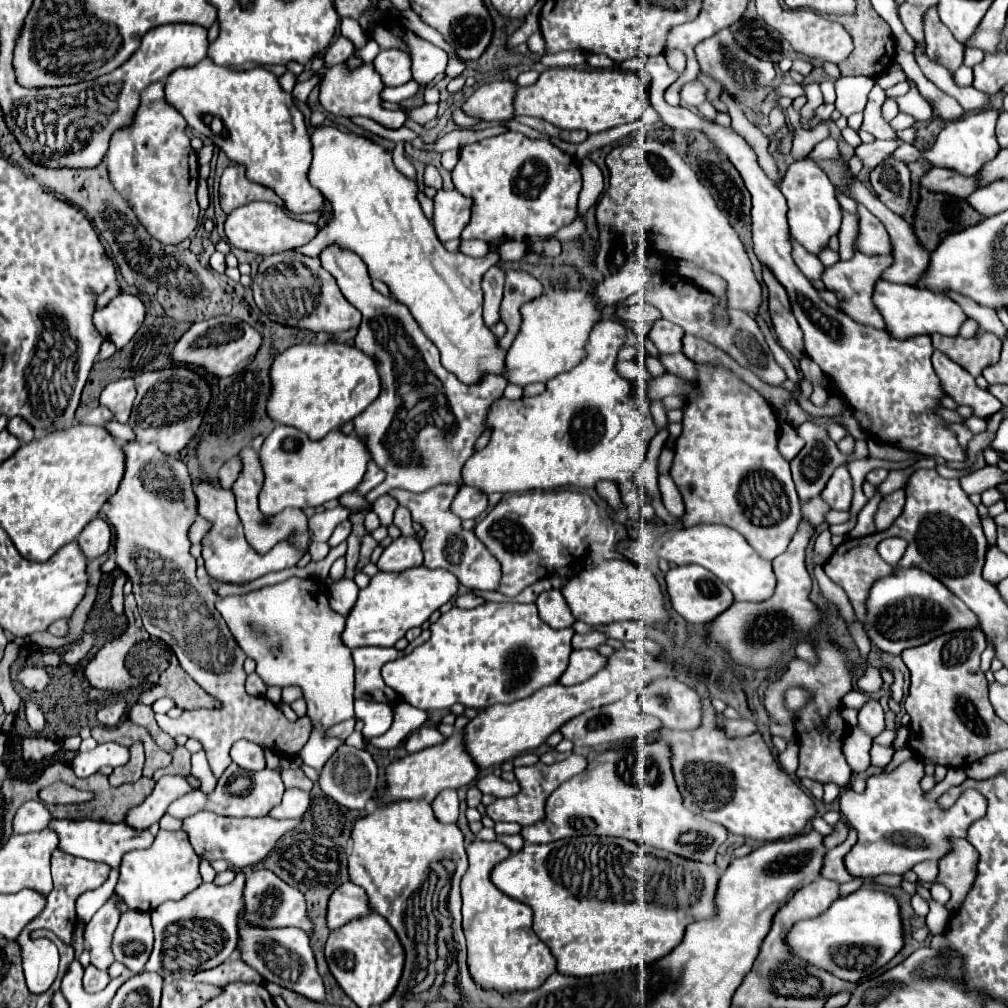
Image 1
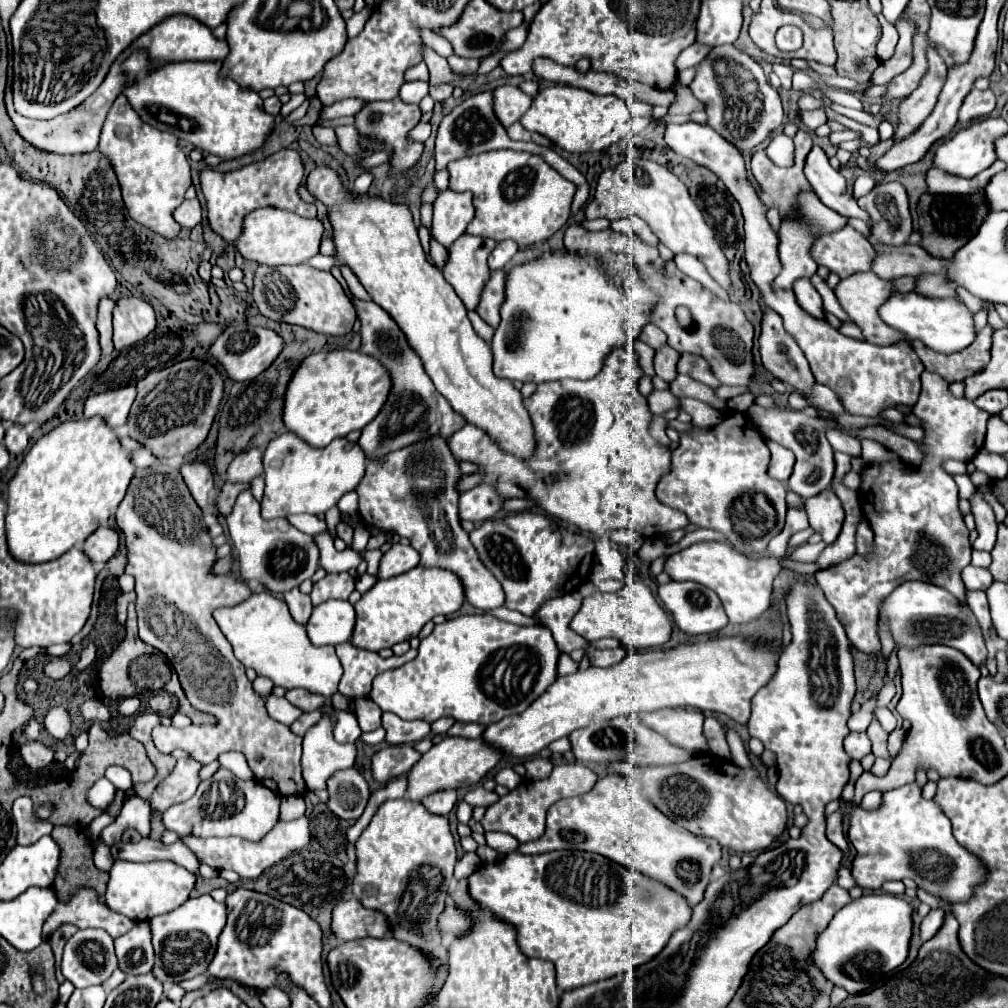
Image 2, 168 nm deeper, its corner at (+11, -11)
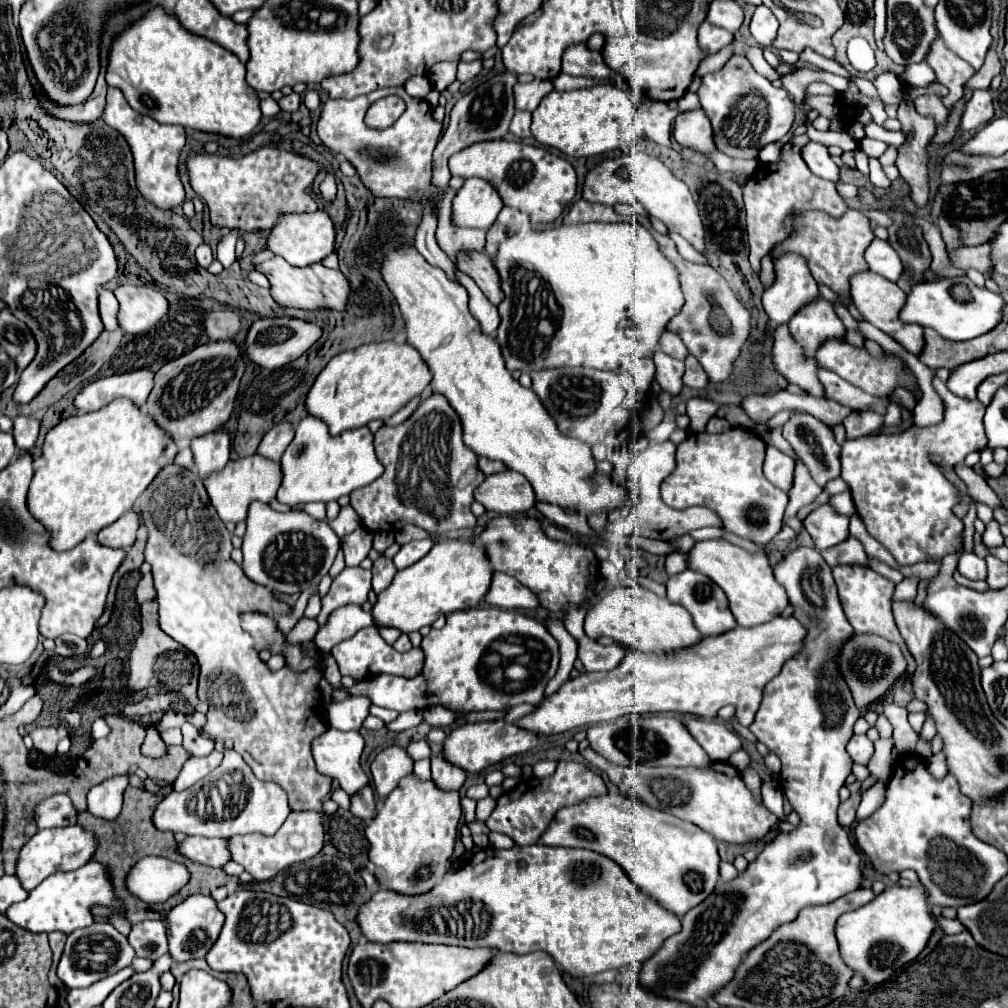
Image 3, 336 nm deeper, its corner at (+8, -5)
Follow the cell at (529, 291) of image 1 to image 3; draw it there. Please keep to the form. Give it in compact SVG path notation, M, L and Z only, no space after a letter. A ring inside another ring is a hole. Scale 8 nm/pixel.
M471 252L471 254L459 254L457 268L469 274L475 284L483 290L489 302L495 306L501 304L503 300L503 290L501 290L501 278L495 270L493 260L485 252Z

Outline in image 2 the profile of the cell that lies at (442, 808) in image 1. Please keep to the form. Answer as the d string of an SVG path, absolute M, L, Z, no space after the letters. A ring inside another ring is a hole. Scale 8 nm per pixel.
M444 790L444 792L432 792L422 800L422 804L432 812L432 814L442 814L446 816L454 804L456 804L456 790Z

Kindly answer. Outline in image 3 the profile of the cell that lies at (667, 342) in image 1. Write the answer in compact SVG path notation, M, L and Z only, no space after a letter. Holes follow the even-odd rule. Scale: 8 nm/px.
M657 350L653 354L653 360L655 360L655 366L657 366L657 382L663 390L667 390L671 396L679 394L681 388L683 388L683 370L685 370L685 362L683 360L677 360L677 358L671 358L667 354L663 354L661 350Z

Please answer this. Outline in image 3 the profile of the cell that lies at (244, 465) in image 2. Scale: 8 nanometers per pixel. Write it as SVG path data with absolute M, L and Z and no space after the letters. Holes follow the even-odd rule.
M293 424L273 426L263 436L263 442L259 442L257 454L263 454L263 458L271 458L271 462L279 462L283 450L289 446L291 438L293 438Z

